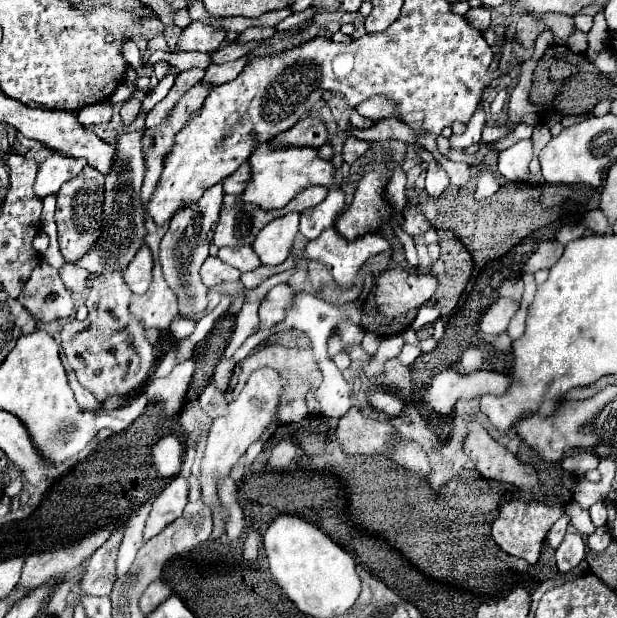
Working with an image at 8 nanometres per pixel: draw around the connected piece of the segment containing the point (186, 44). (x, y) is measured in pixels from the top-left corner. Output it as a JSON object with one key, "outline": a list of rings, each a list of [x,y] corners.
{"outline":[[[192,21],[178,39],[180,51],[214,51],[224,41],[224,29],[216,31],[208,23]]]}

